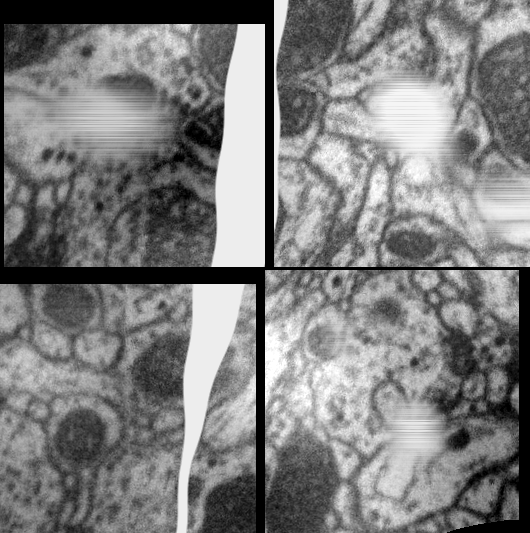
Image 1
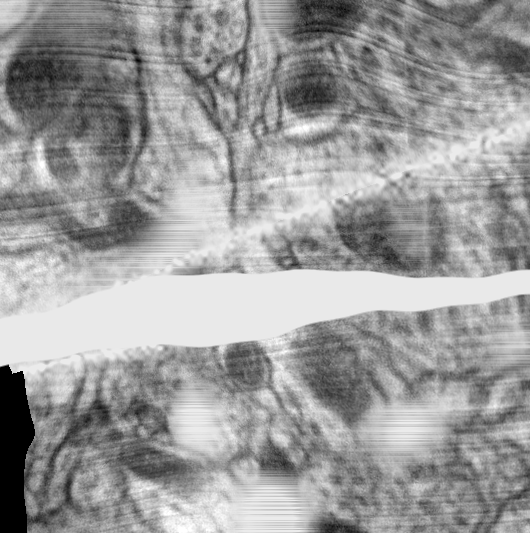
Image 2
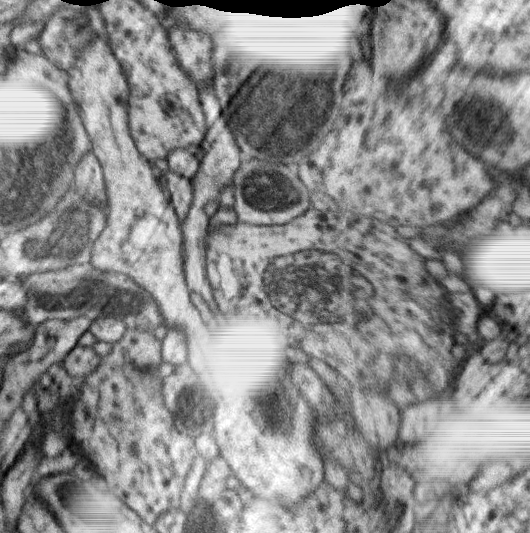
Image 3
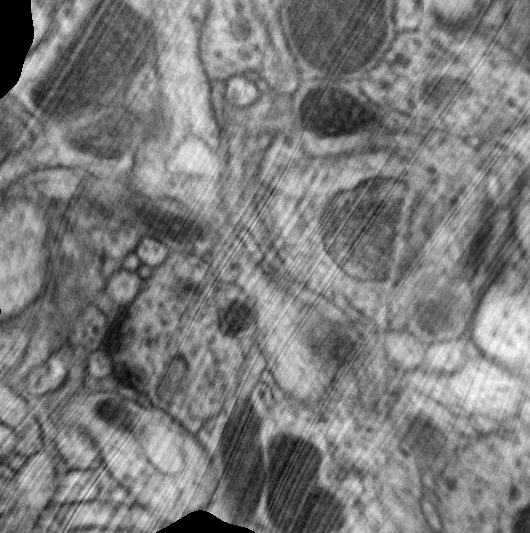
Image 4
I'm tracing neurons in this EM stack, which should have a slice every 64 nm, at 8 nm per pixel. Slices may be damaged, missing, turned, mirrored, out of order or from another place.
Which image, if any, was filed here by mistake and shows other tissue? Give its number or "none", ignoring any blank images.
none

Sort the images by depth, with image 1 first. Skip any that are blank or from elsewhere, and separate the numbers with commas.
1, 4, 3, 2

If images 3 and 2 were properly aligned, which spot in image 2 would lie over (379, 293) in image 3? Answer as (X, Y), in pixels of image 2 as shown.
(454, 221)

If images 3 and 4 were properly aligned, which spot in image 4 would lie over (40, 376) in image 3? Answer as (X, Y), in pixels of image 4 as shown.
(88, 307)

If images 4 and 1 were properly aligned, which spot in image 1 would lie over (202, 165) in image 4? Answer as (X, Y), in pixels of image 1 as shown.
(408, 174)

